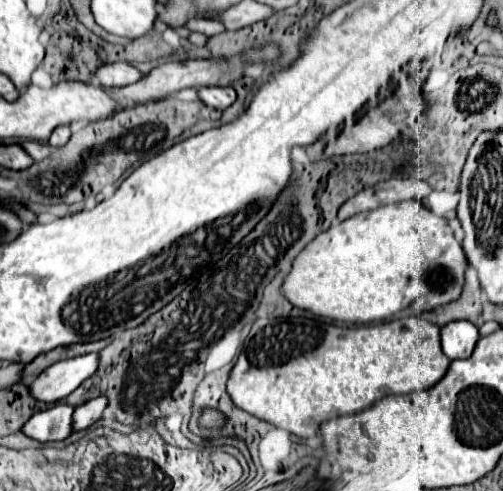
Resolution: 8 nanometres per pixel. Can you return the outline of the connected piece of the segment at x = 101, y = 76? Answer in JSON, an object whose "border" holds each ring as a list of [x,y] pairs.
{"border":[[[106,63],[96,69],[96,79],[104,87],[124,87],[140,79],[140,71],[128,63]]]}

